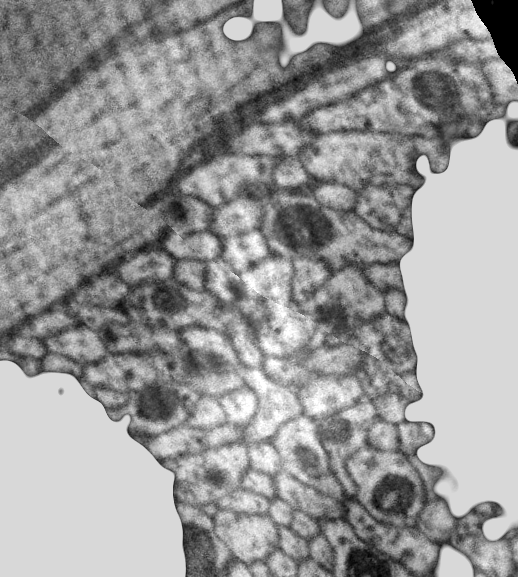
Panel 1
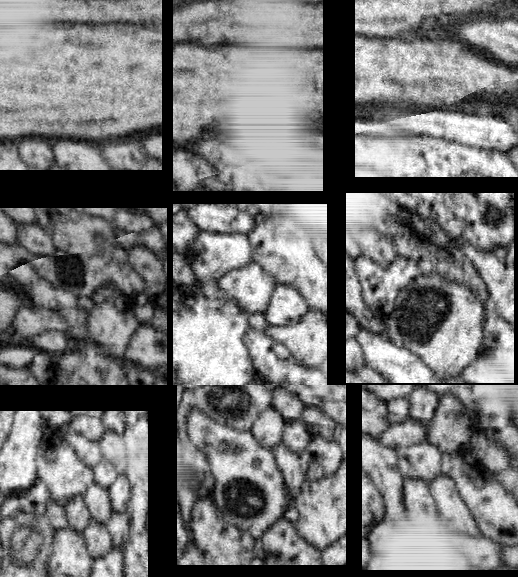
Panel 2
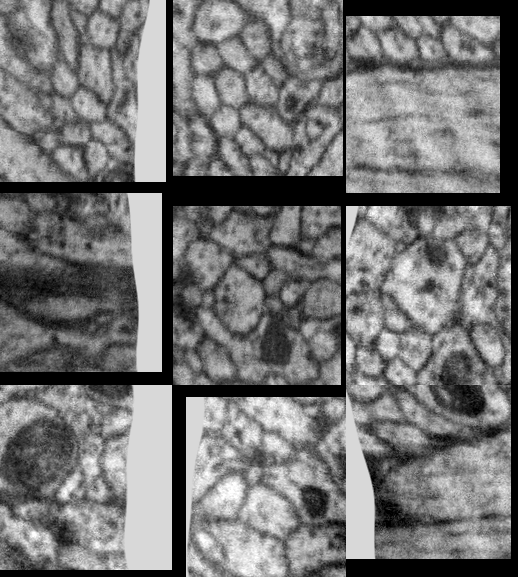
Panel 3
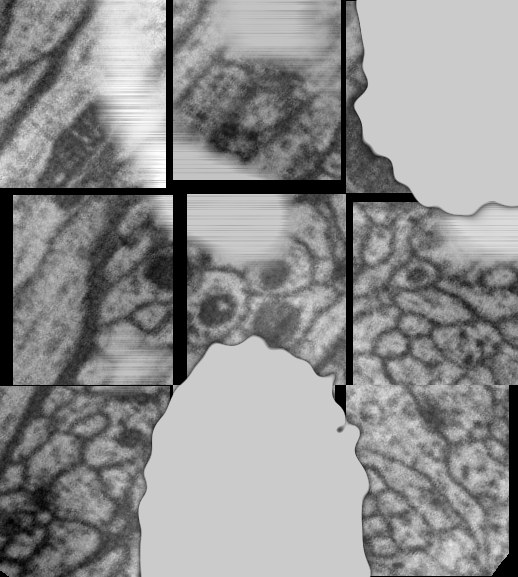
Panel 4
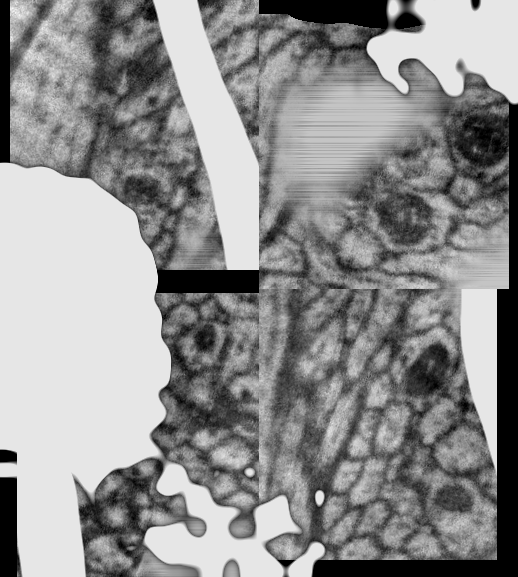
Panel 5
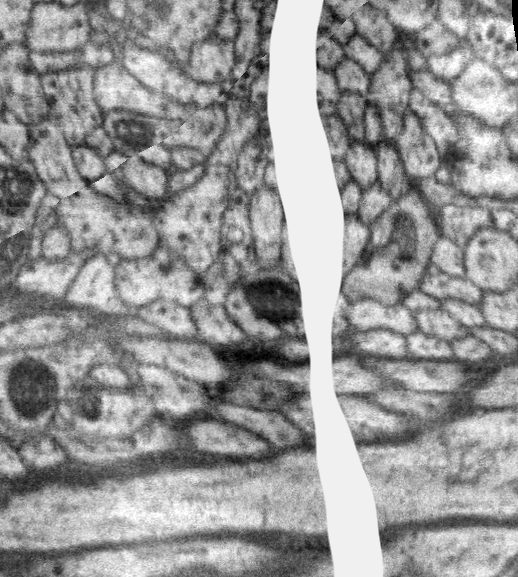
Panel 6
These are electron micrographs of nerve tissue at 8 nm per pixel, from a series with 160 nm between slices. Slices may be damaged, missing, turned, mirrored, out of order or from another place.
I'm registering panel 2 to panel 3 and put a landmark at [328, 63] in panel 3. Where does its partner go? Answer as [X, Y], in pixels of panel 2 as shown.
[9, 516]

